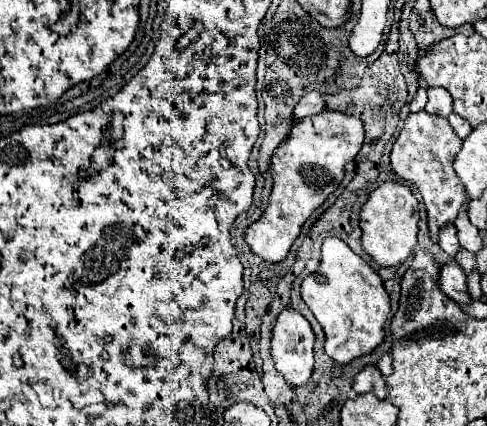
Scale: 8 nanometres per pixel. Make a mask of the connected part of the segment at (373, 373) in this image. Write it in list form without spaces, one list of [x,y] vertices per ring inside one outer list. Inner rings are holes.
[[[366,366],[362,372],[358,372],[358,376],[354,378],[354,390],[358,394],[364,392],[372,392],[376,394],[380,400],[386,398],[386,380],[382,376],[382,372],[376,366]]]

